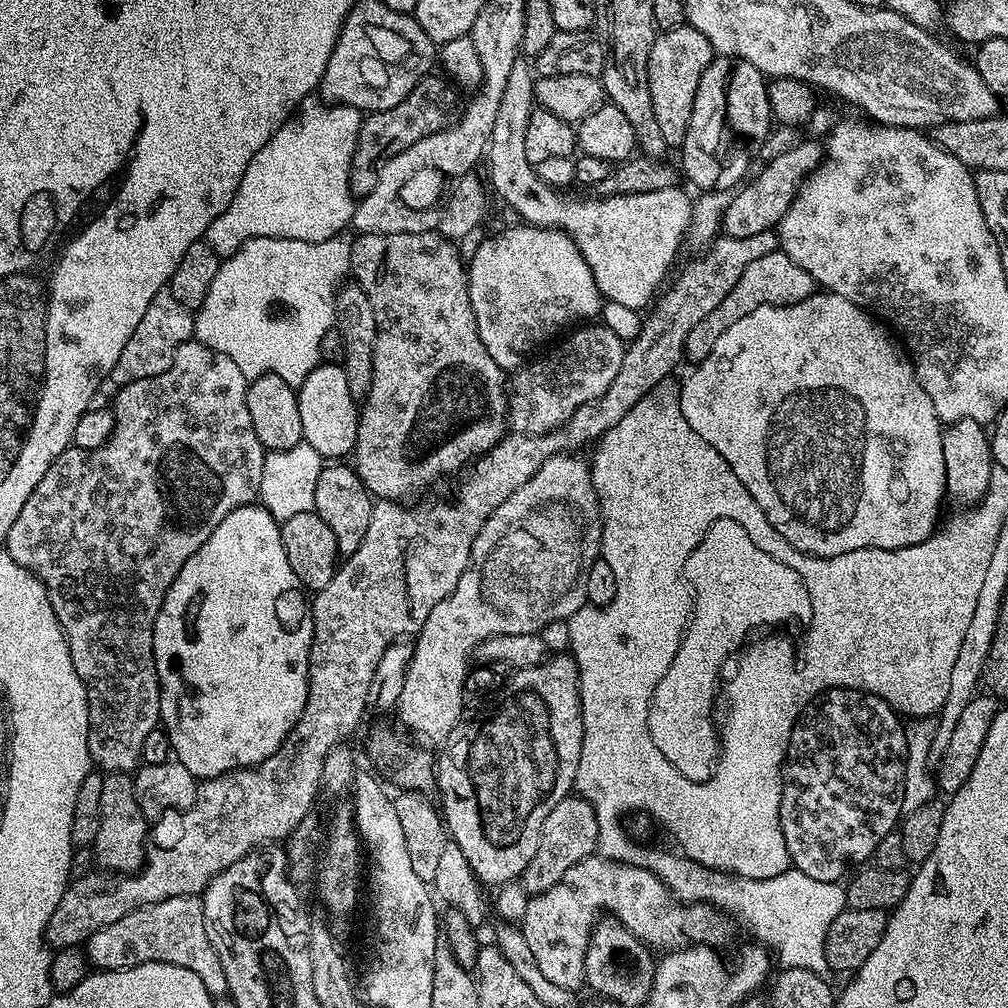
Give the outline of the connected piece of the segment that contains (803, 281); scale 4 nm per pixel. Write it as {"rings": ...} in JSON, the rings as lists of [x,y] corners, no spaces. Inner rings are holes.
{"rings":[[[777,250],[766,254],[750,262],[750,266],[742,270],[742,278],[738,278],[734,290],[730,290],[723,302],[710,310],[710,314],[706,314],[706,318],[702,318],[702,322],[698,322],[690,334],[686,334],[684,355],[689,361],[692,359],[692,362],[704,360],[706,354],[714,350],[714,342],[718,342],[722,330],[734,326],[738,318],[746,318],[750,310],[758,310],[758,306],[790,306],[816,295],[817,291],[816,280],[810,278],[810,274],[806,274],[806,270],[802,270],[802,266],[798,266],[798,262],[794,262],[786,253]]]}

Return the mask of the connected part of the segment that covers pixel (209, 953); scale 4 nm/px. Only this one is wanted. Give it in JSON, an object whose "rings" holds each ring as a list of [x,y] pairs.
{"rings":[[[200,896],[166,898],[162,902],[142,906],[126,914],[126,918],[118,918],[118,922],[110,922],[110,926],[98,930],[86,941],[86,955],[89,965],[100,970],[133,968],[146,962],[166,962],[182,966],[186,970],[194,970],[194,974],[202,978],[202,986],[206,986],[213,998],[228,996],[226,974],[212,940],[208,937],[204,902]]]}

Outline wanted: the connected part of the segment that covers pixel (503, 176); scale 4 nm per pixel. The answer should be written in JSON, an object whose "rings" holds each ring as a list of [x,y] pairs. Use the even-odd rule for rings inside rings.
{"rings":[[[517,58],[514,66],[511,67],[505,91],[502,93],[501,105],[498,106],[497,117],[494,118],[486,149],[490,182],[495,192],[504,200],[503,203],[515,210],[519,219],[536,227],[559,228],[561,232],[571,237],[587,265],[590,266],[601,297],[634,310],[643,309],[642,306],[648,302],[650,304],[663,285],[662,280],[669,272],[680,244],[682,248],[687,237],[693,201],[678,186],[650,191],[647,194],[594,196],[591,197],[592,200],[568,198],[565,193],[548,187],[548,184],[538,178],[534,166],[526,158],[526,125],[534,110],[533,86],[536,81],[531,65],[526,63],[528,62],[525,59]]]}

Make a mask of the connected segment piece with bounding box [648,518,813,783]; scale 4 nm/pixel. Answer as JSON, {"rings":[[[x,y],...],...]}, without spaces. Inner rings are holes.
{"rings":[[[718,518],[710,530],[706,530],[702,542],[698,542],[696,549],[686,558],[684,578],[693,598],[692,619],[678,646],[678,654],[674,654],[674,662],[670,662],[670,670],[662,674],[662,682],[658,682],[652,691],[648,725],[650,738],[654,738],[654,746],[666,754],[666,762],[670,762],[678,774],[690,778],[690,782],[702,783],[712,778],[720,759],[721,737],[718,735],[718,720],[712,717],[712,707],[716,704],[716,694],[718,698],[718,689],[722,684],[720,671],[728,656],[735,657],[749,643],[748,635],[759,628],[776,630],[779,624],[788,624],[791,620],[811,621],[813,597],[806,590],[802,576],[762,550],[749,538],[742,525],[730,518]]]}

